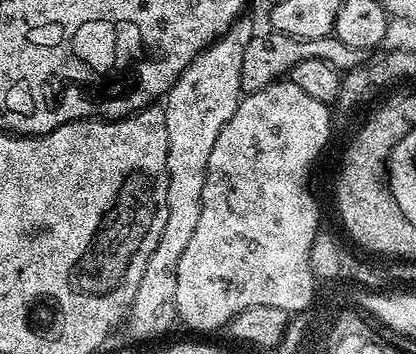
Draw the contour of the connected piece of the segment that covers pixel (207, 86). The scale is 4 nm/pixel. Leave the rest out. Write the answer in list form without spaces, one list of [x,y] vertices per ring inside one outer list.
[[[248,17],[237,19],[233,29],[207,47],[202,54],[177,78],[169,93],[163,99],[163,109],[167,120],[167,224],[163,224],[163,236],[159,236],[159,244],[155,244],[155,252],[147,260],[147,268],[143,280],[137,289],[137,295],[129,308],[127,327],[137,338],[157,338],[172,328],[178,321],[175,308],[175,288],[177,287],[177,269],[179,256],[191,241],[191,232],[195,232],[199,221],[199,208],[203,208],[203,180],[207,176],[207,160],[211,160],[211,148],[215,148],[215,140],[219,140],[219,132],[231,116],[235,116],[235,108],[243,97],[239,68],[243,68],[243,48],[252,40],[255,27],[248,22]]]

